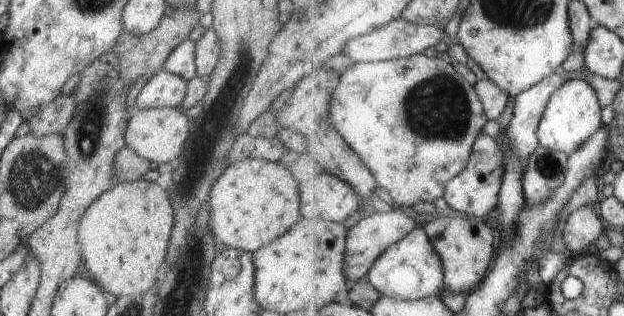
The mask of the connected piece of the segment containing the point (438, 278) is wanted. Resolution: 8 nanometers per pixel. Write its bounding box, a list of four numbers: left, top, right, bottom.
[369,227,446,300]

